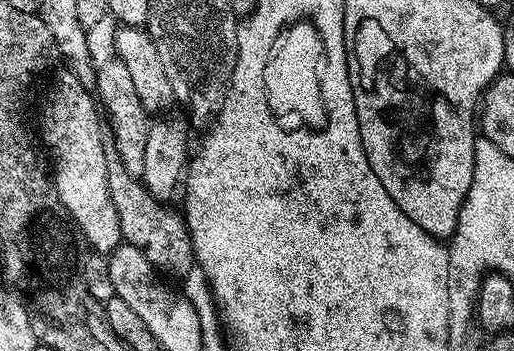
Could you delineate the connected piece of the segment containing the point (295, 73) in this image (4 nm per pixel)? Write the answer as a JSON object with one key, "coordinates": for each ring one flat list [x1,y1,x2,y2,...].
{"coordinates":[[307,18,297,19,289,23,281,31,275,41,276,49,271,49,268,61,264,67,264,91,268,93,268,104,277,117,284,118,287,112,293,112,301,125,312,130,319,130,328,122,328,112,324,109,324,99,320,93,320,65,324,58,324,43,320,31]]}

